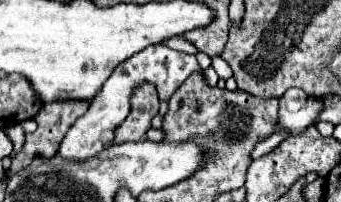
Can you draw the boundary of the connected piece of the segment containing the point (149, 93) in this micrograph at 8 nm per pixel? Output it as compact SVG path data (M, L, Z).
M141 84L141 88L133 88L131 112L115 128L115 142L139 142L145 138L145 132L151 128L151 120L157 112L159 98L153 84Z

